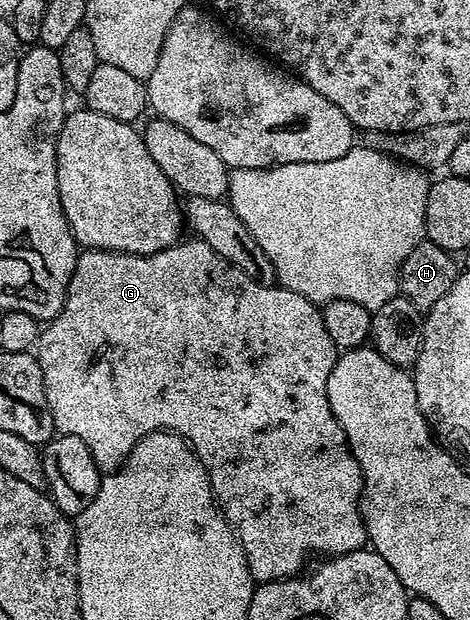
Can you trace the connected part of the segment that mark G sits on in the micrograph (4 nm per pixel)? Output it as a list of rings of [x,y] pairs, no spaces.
[[[190,236],[180,240],[175,246],[164,248],[155,254],[121,254],[111,250],[83,249],[76,260],[72,280],[66,289],[66,299],[60,312],[51,322],[45,323],[38,335],[36,357],[42,369],[44,392],[48,408],[52,412],[54,428],[58,434],[76,436],[88,444],[92,460],[103,472],[118,470],[132,452],[139,438],[155,434],[158,430],[168,430],[179,434],[190,444],[210,477],[210,489],[214,501],[222,515],[230,524],[230,529],[238,537],[250,575],[255,583],[273,582],[295,577],[303,569],[309,554],[333,556],[361,550],[367,545],[366,526],[362,522],[362,469],[356,456],[350,451],[344,428],[336,420],[328,404],[328,376],[340,353],[324,328],[321,309],[291,290],[277,284],[261,286],[252,276],[240,272],[224,256],[216,256],[201,238]]]

